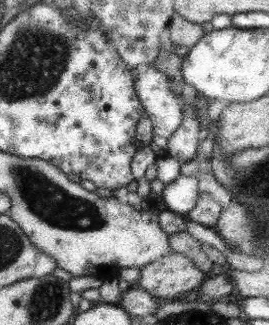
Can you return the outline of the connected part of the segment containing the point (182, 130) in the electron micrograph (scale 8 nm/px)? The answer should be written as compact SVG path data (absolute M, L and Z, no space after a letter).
M183 83L179 90L182 104L182 117L176 131L168 138L167 155L176 159L180 164L190 161L196 155L198 135L200 135L200 121L194 113L194 98L198 97L191 85Z

